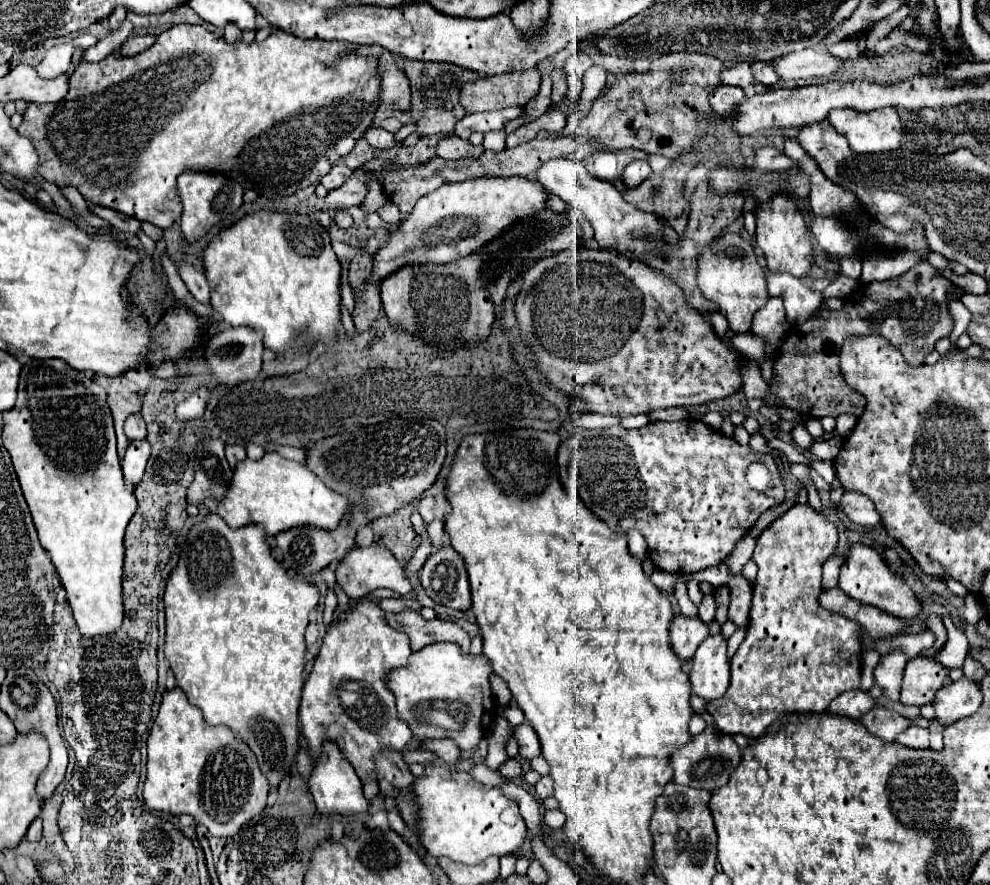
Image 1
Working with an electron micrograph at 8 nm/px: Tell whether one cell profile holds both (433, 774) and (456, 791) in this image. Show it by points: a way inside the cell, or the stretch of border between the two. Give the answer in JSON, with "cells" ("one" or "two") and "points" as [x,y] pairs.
{"cells":"one","points":[[433,785]]}

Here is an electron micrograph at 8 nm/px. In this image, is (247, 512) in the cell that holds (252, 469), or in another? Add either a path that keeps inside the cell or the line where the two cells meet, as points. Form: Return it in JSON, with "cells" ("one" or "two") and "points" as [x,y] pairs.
{"cells":"one","points":[[239,499],[244,512]]}

